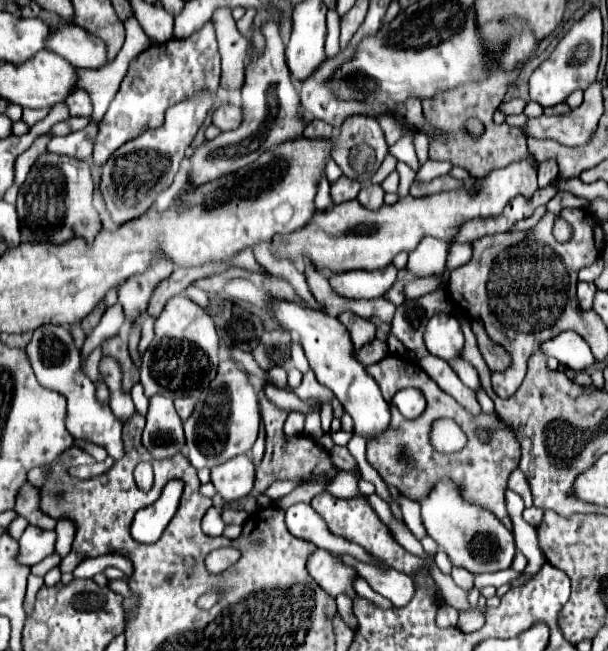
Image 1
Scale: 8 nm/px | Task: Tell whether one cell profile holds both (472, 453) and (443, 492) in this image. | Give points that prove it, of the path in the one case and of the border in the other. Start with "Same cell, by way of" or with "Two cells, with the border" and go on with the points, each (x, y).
Two cells, with the border (419, 501), (429, 494), (429, 490), (436, 485), (437, 480), (449, 477), (451, 480), (454, 480), (454, 483), (459, 484), (461, 496), (470, 503)

